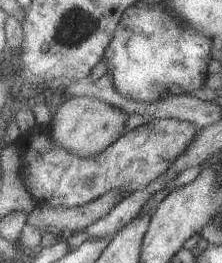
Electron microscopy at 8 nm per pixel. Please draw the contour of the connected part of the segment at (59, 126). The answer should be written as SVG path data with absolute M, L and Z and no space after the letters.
M80 95L66 98L58 104L54 119L46 130L52 135L52 139L56 139L56 143L60 143L60 147L64 147L66 151L78 157L94 157L120 139L128 117L124 109L112 107L94 97Z

